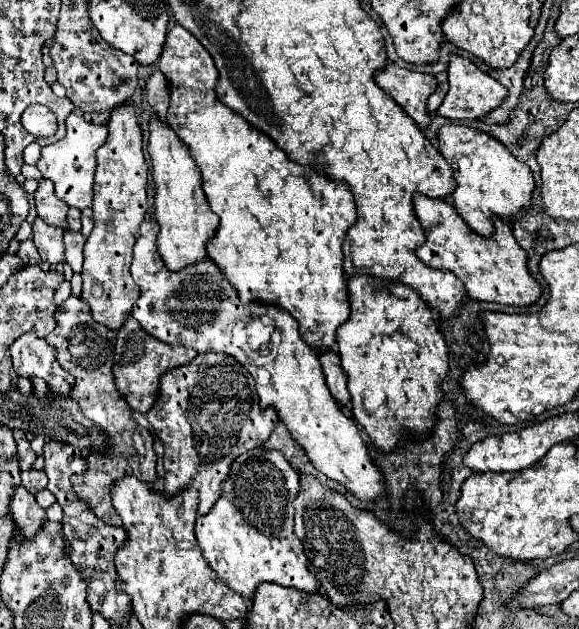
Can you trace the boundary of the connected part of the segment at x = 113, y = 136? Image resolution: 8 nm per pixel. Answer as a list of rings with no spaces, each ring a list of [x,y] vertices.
[[[120,104],[112,110],[108,122],[108,140],[98,150],[98,168],[94,176],[94,230],[84,246],[82,300],[88,302],[92,318],[110,330],[122,328],[126,316],[138,300],[138,286],[130,276],[134,234],[144,220],[148,208],[146,196],[148,166],[142,152],[142,130],[138,126],[136,108]]]

